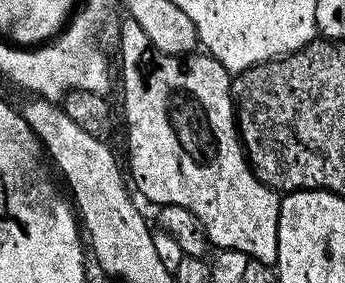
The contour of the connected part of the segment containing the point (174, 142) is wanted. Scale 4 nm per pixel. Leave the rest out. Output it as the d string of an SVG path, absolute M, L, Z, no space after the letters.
M130 18L124 19L124 21L119 28L119 52L123 55L123 120L127 123L127 160L131 163L129 180L134 191L136 193L139 191L145 199L152 200L155 206L164 204L185 206L185 210L189 210L189 214L193 214L197 218L197 222L201 222L208 241L214 247L216 244L216 249L237 250L241 254L249 254L253 258L257 258L257 262L268 266L274 265L277 258L277 218L279 217L281 196L274 188L265 186L259 181L250 164L247 163L247 153L243 150L243 141L239 138L239 130L235 123L235 106L231 103L232 73L228 72L226 63L215 54L202 54L203 56L188 54L180 58L162 53L161 50L154 48L148 35L141 30L141 26L137 22Z

